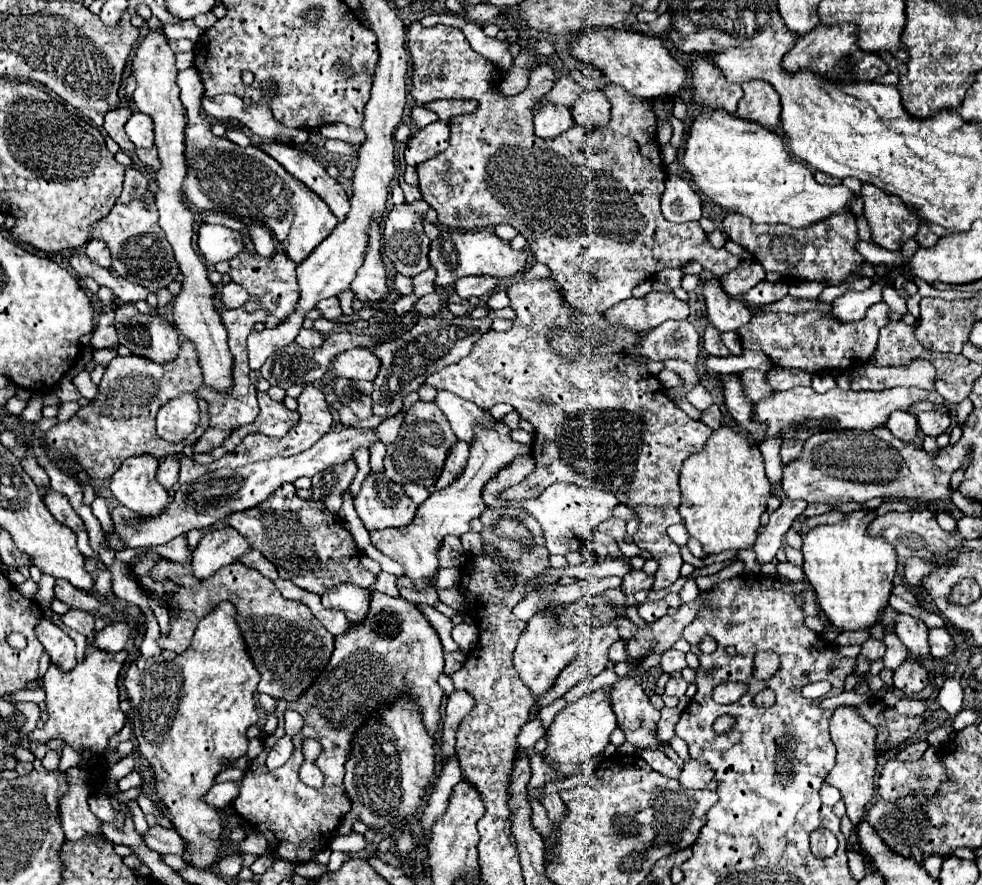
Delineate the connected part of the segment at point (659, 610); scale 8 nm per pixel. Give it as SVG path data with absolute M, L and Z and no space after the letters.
M658 600L658 602L646 602L646 604L640 604L638 606L638 614L646 620L646 622L654 622L658 620L660 616L664 616L668 610L668 604L664 600Z

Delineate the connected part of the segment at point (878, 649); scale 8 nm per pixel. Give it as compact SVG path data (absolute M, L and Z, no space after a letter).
M868 638L868 640L860 646L860 656L866 658L870 664L874 664L878 658L884 656L884 650L886 650L884 642L878 642L878 640L874 640L874 638Z

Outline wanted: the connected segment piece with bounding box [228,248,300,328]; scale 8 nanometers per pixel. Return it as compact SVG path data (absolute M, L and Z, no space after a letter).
M244 248L244 252L240 252L240 256L234 256L230 260L228 274L234 282L242 284L252 296L262 298L262 304L268 310L268 318L264 322L266 328L276 328L292 314L292 308L296 308L296 302L300 298L300 290L298 290L298 282L296 282L296 264L292 264L292 260L288 256L284 256L282 250L276 250L276 256L264 260L258 254L248 254Z

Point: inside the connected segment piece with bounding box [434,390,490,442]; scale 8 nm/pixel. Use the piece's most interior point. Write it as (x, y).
(462, 415)

